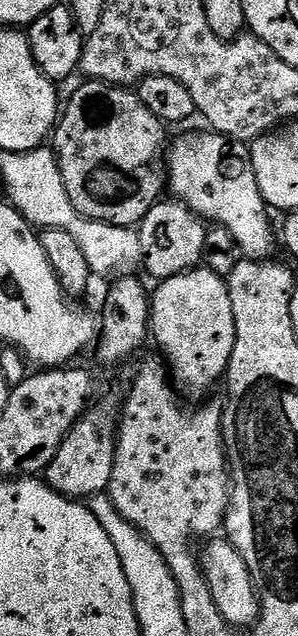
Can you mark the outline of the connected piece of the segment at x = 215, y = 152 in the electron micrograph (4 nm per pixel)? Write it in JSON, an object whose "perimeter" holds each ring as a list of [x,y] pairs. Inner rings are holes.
{"perimeter":[[[207,132],[208,134],[184,134],[176,143],[169,145],[166,150],[166,158],[168,154],[168,174],[166,170],[166,186],[170,191],[172,189],[171,197],[177,202],[184,202],[193,212],[200,215],[201,218],[207,220],[209,223],[216,226],[225,226],[230,232],[230,236],[234,236],[236,246],[241,252],[241,255],[248,260],[268,260],[273,257],[272,249],[278,246],[278,238],[272,235],[272,222],[268,219],[270,215],[269,207],[264,201],[262,192],[258,188],[258,180],[254,176],[254,164],[252,163],[252,156],[249,147],[243,142],[229,140],[225,135],[217,134],[215,132]]]}

